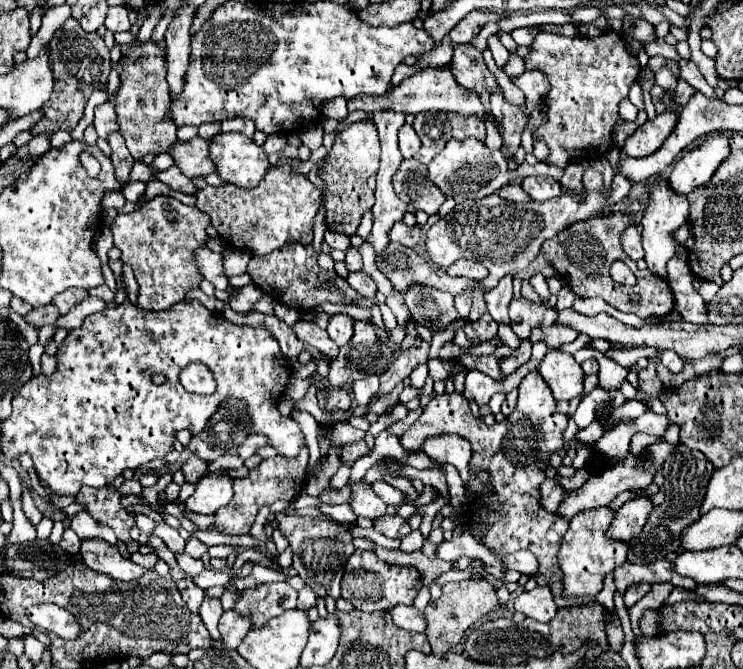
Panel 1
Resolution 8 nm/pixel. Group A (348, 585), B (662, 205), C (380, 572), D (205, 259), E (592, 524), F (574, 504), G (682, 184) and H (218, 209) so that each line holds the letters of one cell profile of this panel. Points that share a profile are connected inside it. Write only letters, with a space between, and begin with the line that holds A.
A C
B
D
E
F
G
H

